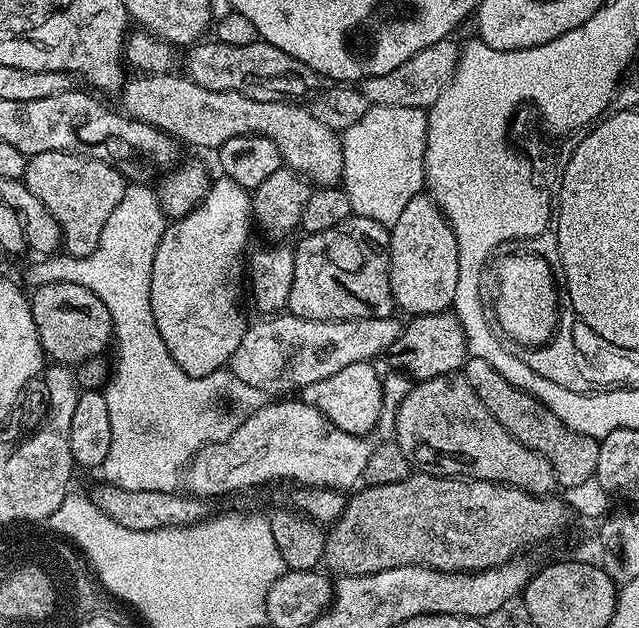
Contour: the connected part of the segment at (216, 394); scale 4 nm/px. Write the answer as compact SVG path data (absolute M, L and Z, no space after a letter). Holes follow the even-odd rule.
M129 184L126 185L123 192L123 200L119 200L119 204L115 204L115 212L111 212L111 216L107 216L107 224L103 224L103 232L99 232L99 242L95 248L95 252L91 252L82 258L73 258L70 254L58 252L42 257L40 260L33 260L29 267L25 270L24 285L29 288L36 288L43 284L51 284L52 282L66 282L67 284L79 284L83 288L87 288L91 292L95 292L95 296L99 296L99 300L103 300L103 304L107 304L107 312L111 312L111 320L113 321L113 336L115 339L115 350L117 346L117 363L112 363L111 373L107 378L107 385L104 387L103 393L107 400L107 412L111 416L111 452L107 452L107 460L100 466L100 473L103 475L104 481L115 484L119 488L131 488L134 492L174 492L182 485L185 467L188 466L190 460L194 458L198 452L208 442L222 442L227 440L227 436L231 436L231 432L235 432L235 428L240 424L242 418L248 418L253 411L264 406L267 401L267 395L259 388L251 388L251 384L243 384L243 380L239 380L239 376L235 376L232 370L222 368L211 372L202 378L191 376L187 372L183 372L183 368L179 368L179 364L175 364L175 360L171 356L171 352L167 352L165 347L161 345L161 337L159 336L159 328L155 328L155 316L151 312L151 268L155 264L155 248L159 248L159 240L163 236L167 219L163 208L157 200L157 191L149 184ZM226 402L229 405L229 414L221 405Z

